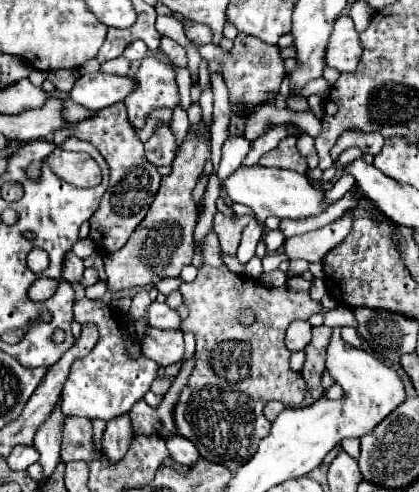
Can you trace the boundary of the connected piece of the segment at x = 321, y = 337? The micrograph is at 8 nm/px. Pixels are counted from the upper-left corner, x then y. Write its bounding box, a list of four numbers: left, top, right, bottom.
[301,326,331,406]

